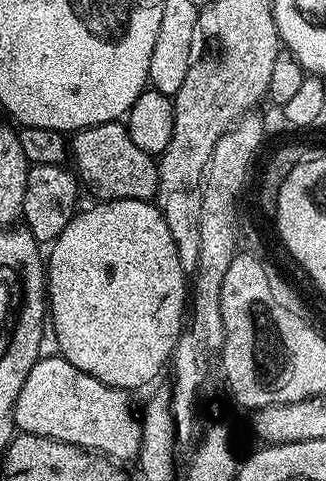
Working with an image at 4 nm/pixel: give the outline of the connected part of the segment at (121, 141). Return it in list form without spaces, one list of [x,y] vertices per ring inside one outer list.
[[[124,122],[100,123],[94,127],[72,132],[71,167],[79,180],[80,186],[84,190],[86,187],[94,195],[92,197],[94,200],[147,199],[153,201],[157,198],[157,190],[159,189],[157,159],[152,155],[143,153],[143,149],[139,149],[139,145],[135,145],[135,141],[131,141],[131,133]]]

